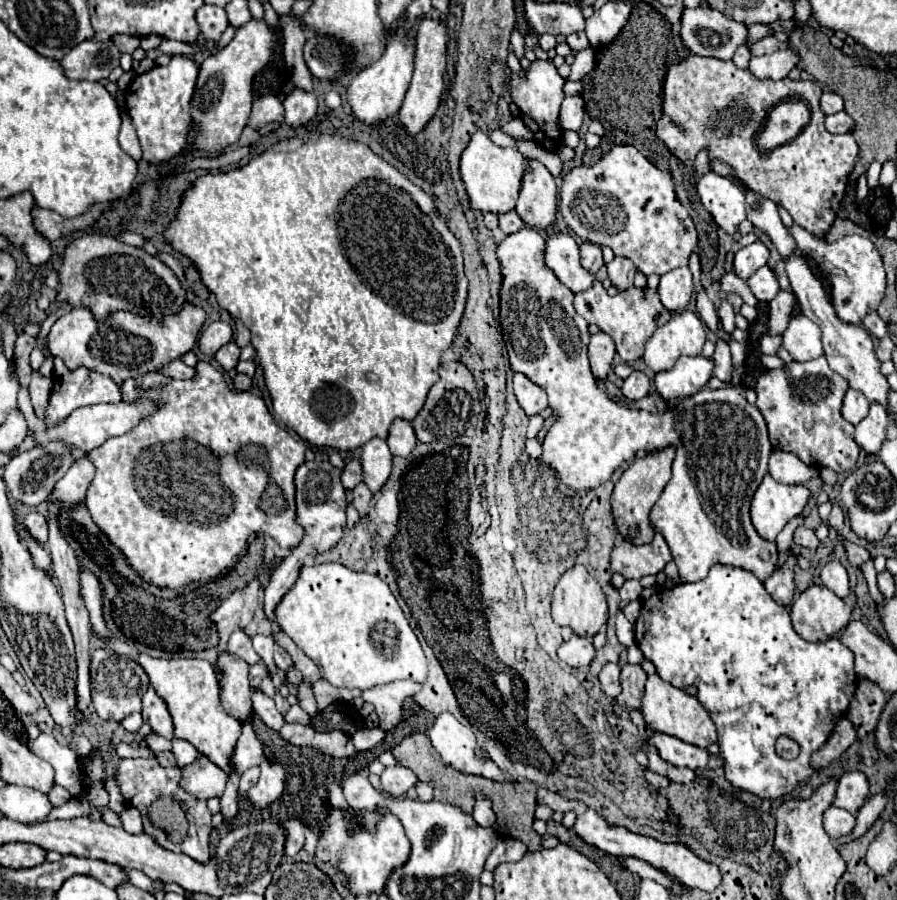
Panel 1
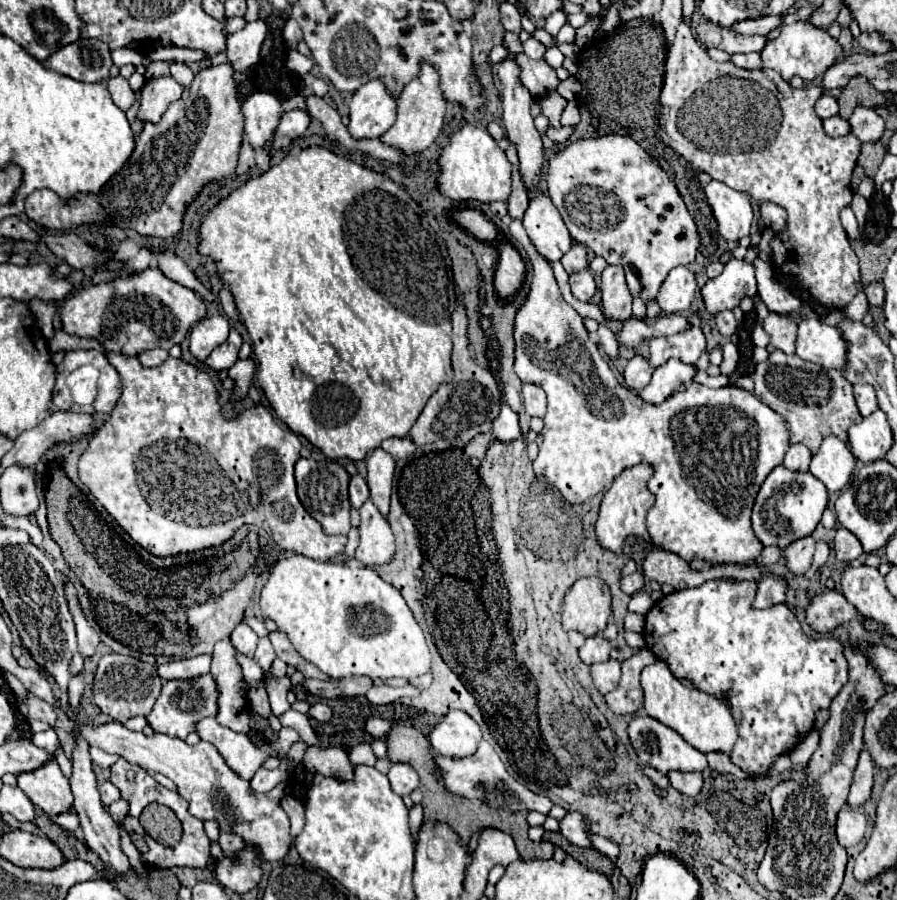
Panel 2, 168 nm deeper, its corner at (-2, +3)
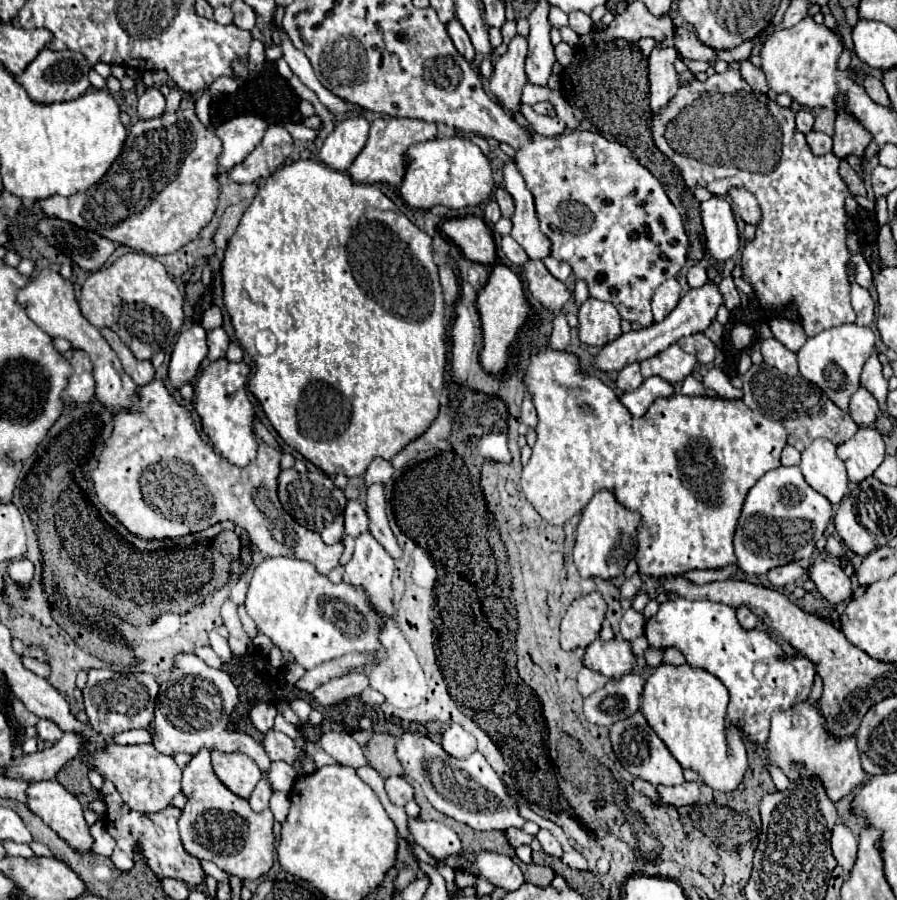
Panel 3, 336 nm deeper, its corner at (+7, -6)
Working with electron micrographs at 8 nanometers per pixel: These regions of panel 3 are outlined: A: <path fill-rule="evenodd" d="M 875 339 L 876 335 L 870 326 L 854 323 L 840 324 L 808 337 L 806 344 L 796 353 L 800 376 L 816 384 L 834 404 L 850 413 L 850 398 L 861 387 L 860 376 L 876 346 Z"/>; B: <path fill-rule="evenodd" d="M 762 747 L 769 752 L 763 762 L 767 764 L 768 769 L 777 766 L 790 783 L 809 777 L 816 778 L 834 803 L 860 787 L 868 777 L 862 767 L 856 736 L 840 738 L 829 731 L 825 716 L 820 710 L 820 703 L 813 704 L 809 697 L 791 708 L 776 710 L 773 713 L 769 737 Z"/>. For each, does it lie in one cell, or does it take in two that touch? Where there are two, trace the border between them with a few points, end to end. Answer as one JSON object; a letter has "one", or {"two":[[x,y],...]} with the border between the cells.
{"A":"one","B":"one"}

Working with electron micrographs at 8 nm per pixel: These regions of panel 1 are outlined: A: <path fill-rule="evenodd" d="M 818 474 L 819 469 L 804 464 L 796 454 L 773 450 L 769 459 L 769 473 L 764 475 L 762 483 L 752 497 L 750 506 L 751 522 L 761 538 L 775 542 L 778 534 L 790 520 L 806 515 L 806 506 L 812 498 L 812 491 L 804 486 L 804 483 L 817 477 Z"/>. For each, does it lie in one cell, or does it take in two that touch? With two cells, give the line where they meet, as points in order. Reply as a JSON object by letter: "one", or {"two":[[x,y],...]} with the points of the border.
{"A":{"two":[[768,473],[777,481],[790,484],[801,483],[803,485]]}}

